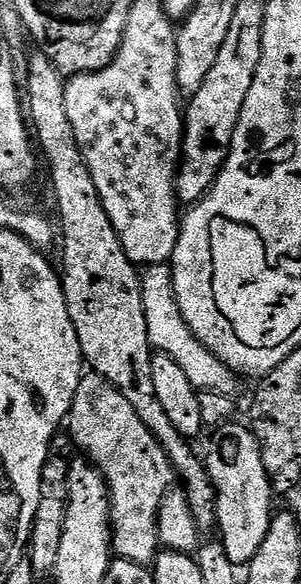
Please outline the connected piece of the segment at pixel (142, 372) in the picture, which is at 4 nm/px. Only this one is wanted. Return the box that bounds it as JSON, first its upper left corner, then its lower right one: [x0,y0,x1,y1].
[26,53,216,532]

